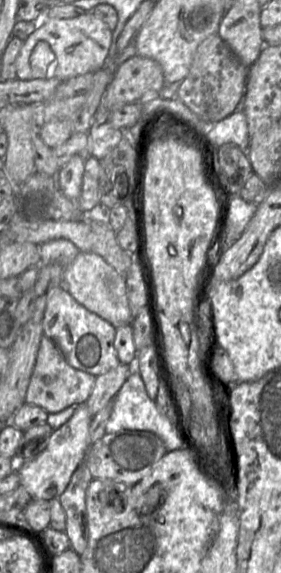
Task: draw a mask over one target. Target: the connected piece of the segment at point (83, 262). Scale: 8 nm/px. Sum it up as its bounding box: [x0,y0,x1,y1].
[61,251,132,328]

